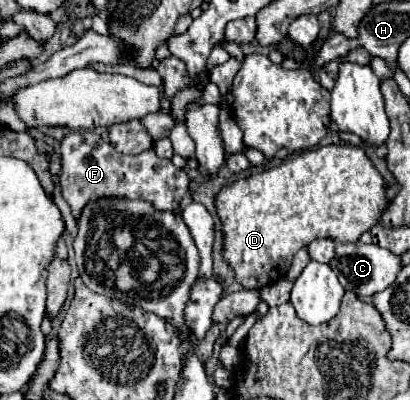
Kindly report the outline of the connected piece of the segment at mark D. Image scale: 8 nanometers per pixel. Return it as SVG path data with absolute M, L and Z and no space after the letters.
M329 144L291 156L277 168L267 168L261 174L237 180L217 194L215 206L225 234L223 256L233 266L237 280L251 290L263 288L283 278L297 250L309 246L309 242L317 238L331 238L335 242L357 242L363 232L371 230L379 222L381 214L389 206L389 200L387 184L373 162L367 158L363 148L351 144Z

